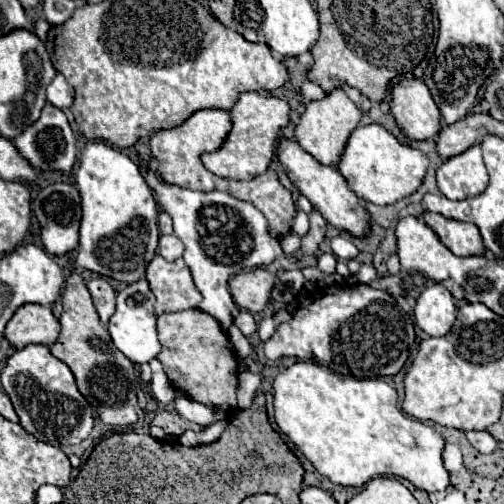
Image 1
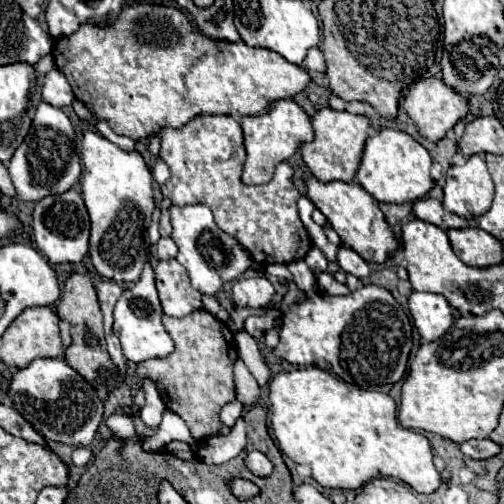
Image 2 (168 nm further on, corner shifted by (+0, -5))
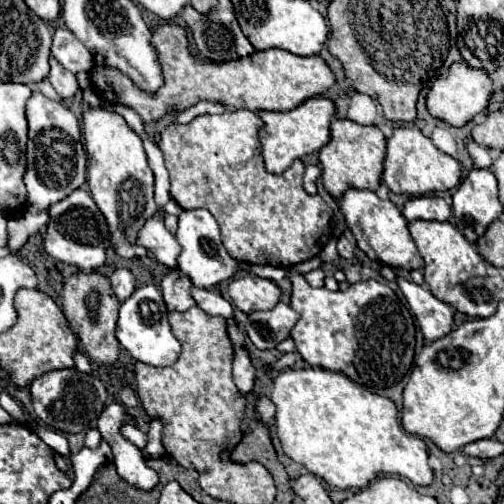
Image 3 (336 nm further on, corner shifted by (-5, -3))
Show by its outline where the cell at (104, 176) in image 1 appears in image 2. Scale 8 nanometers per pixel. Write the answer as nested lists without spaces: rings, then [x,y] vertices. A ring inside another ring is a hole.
[[[88,131],[82,141],[82,199],[90,215],[90,259],[94,269],[116,283],[140,279],[146,249],[150,247],[148,227],[152,223],[152,173],[138,151],[124,153],[96,131]]]

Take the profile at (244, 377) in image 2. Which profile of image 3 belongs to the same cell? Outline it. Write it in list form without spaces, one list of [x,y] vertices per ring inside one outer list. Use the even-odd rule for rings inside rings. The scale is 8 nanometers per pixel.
[[[261,397],[261,399],[259,399],[257,411],[259,411],[259,419],[263,421],[263,425],[271,427],[271,421],[273,421],[273,417],[275,417],[275,405],[271,403],[269,397]]]

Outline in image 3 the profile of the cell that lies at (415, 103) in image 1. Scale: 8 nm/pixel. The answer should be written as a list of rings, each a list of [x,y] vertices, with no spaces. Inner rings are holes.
[[[453,63],[449,67],[449,71],[445,75],[437,77],[435,83],[431,85],[429,95],[427,95],[427,109],[433,117],[439,117],[453,127],[463,127],[475,115],[479,115],[487,109],[491,93],[493,93],[493,81],[487,71],[473,69],[465,63]]]

